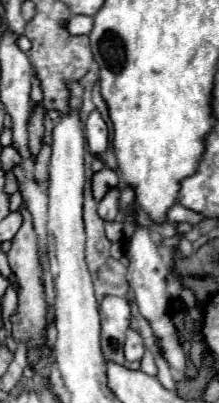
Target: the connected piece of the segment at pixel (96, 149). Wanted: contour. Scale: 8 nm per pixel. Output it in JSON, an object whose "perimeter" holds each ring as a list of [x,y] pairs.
{"perimeter":[[[92,111],[86,119],[86,141],[92,155],[100,155],[108,145],[108,127],[98,111]]]}

